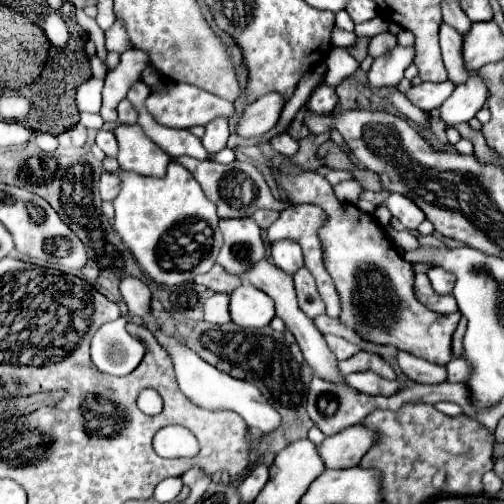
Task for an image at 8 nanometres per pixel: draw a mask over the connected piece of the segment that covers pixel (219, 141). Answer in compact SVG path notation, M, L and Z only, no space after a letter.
M222 117L218 121L212 121L206 125L206 133L204 133L204 147L210 155L222 151L226 147L230 133L228 133L228 121L224 121Z

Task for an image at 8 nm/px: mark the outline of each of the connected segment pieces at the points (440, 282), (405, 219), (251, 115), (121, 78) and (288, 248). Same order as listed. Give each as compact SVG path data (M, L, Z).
M436 267L428 269L428 279L432 283L432 289L440 295L450 295L456 283L452 273L444 273L444 269L436 269Z
M390 193L390 197L384 201L384 205L390 209L390 213L394 217L398 217L402 221L402 225L406 229L416 229L424 219L426 215L414 205L414 201L410 201L408 197L400 195L400 193Z
M276 91L260 97L258 101L246 107L244 115L238 119L236 133L240 137L254 137L270 131L278 123L284 105L286 105L284 95Z
M128 49L122 53L116 69L108 71L104 89L102 89L102 109L100 115L104 121L118 121L116 107L126 97L128 87L140 79L142 71L148 67L148 55L138 49Z
M288 239L278 241L278 243L272 245L270 253L272 253L274 263L276 263L282 271L286 271L288 275L294 275L294 273L304 265L302 249L300 249L300 245L294 243L294 241L288 241Z

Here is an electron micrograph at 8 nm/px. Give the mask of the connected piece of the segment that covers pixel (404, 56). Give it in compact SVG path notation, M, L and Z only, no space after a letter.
M396 45L384 55L376 57L368 71L368 85L372 89L382 89L390 85L398 85L404 79L404 69L414 63L414 45L404 47Z

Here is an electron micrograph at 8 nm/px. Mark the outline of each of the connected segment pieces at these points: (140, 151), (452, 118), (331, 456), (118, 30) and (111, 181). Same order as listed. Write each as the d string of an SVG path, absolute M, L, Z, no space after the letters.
M120 123L114 129L118 141L118 163L122 171L132 171L138 175L164 177L170 157L144 133L144 129L134 123Z
M476 71L462 85L458 85L454 93L442 103L440 107L442 121L448 127L462 121L470 121L482 109L486 99L488 99L488 85L484 77Z
M356 425L340 431L338 435L326 437L318 447L318 453L326 469L348 469L360 463L362 455L372 447L374 441L376 435L370 429Z
M120 19L106 31L106 51L118 51L122 53L128 49L128 35L124 33L124 25L120 25Z
M104 171L102 179L100 179L100 197L104 201L114 201L118 191L120 191L120 177L118 177L118 173Z

